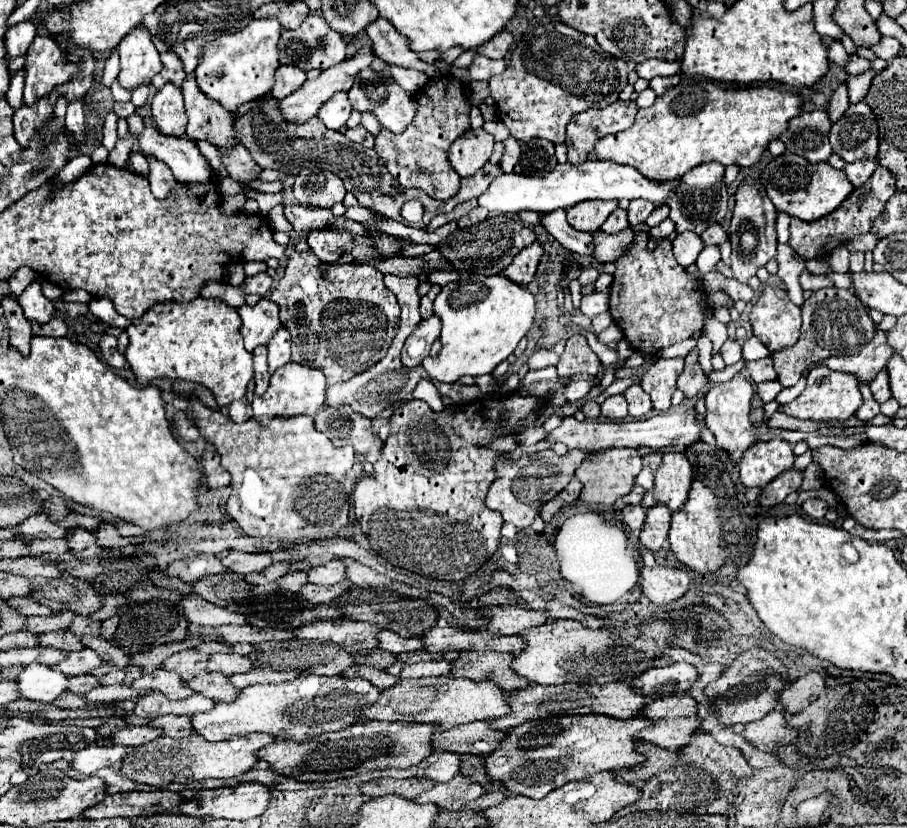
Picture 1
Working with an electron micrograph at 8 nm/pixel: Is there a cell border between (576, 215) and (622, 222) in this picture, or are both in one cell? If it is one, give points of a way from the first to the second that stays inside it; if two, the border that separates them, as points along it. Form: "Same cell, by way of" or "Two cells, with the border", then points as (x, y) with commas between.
Two cells, with the border (600, 230), (600, 227), (606, 222), (606, 219), (608, 219), (608, 217), (612, 214), (612, 211), (615, 211), (618, 207)

